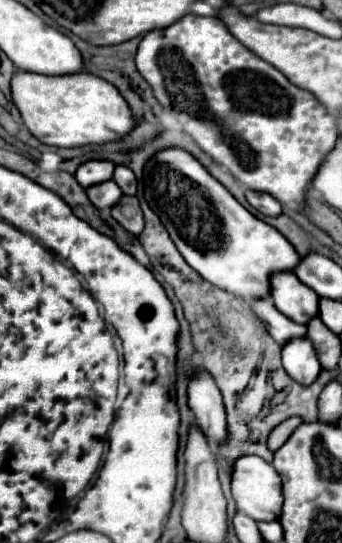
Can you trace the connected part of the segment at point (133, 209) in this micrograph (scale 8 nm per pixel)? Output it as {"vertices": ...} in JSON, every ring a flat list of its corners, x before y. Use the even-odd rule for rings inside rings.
{"vertices":[[121,197,121,201,111,209,111,217,133,235,139,235,145,229,143,211,139,207,137,197]]}

